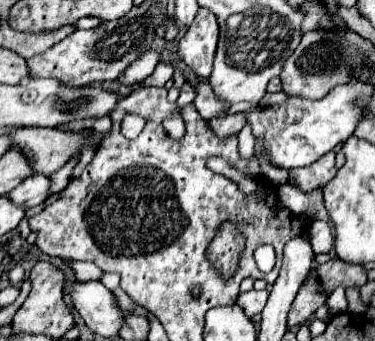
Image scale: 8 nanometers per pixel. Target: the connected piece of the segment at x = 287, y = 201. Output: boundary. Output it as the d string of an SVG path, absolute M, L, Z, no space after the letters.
M283 184L277 188L279 200L295 214L307 214L313 216L313 220L325 220L331 224L331 218L323 206L323 192L321 190L311 190L311 192L299 192L297 188Z

